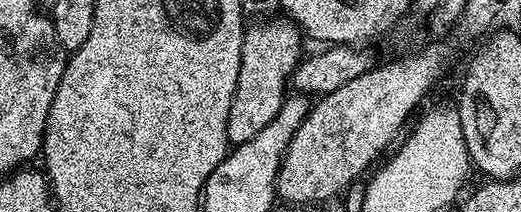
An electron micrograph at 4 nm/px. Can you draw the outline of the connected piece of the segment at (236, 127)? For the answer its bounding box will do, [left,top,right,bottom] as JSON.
[227,17,303,144]

